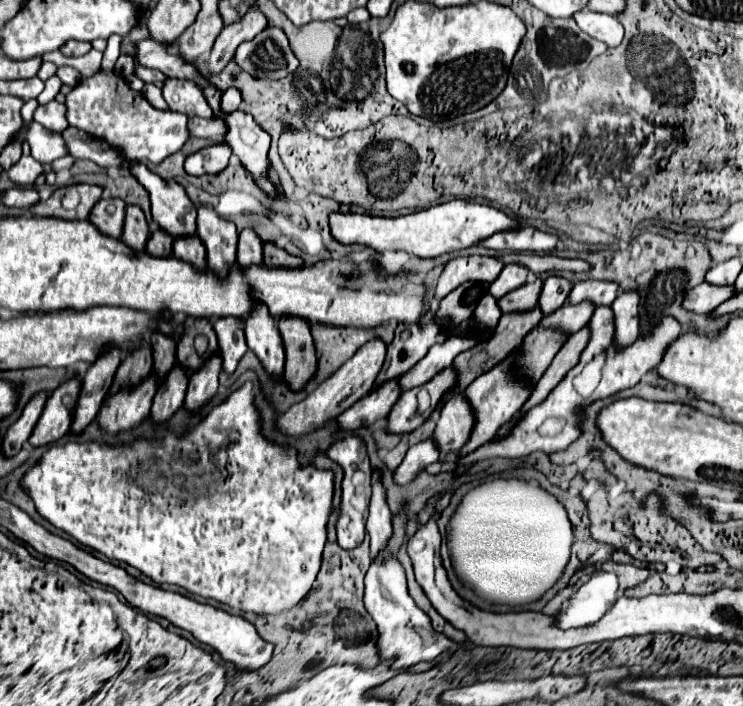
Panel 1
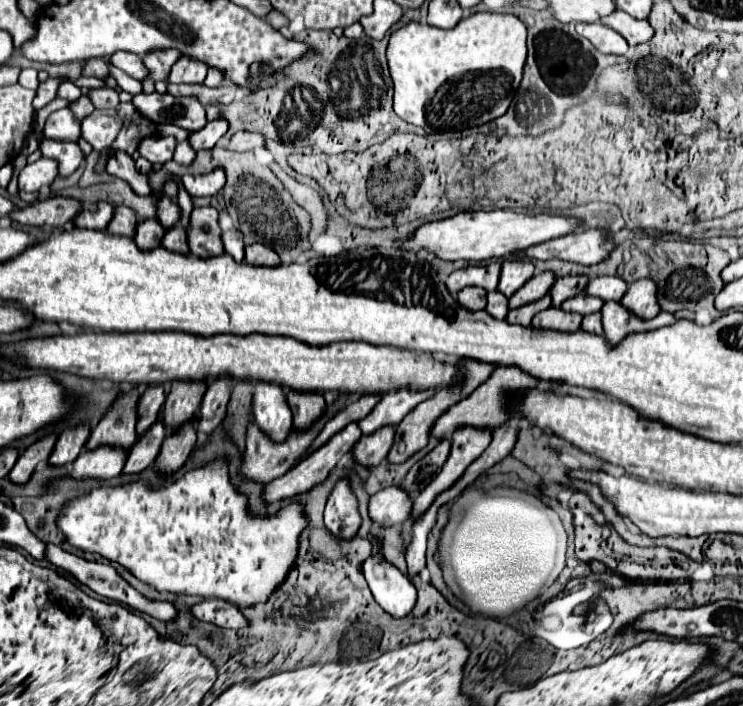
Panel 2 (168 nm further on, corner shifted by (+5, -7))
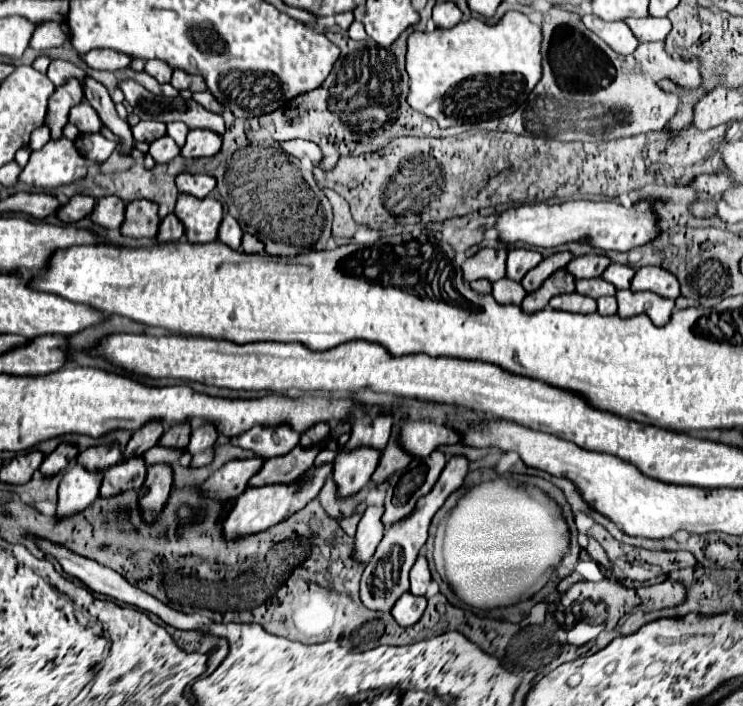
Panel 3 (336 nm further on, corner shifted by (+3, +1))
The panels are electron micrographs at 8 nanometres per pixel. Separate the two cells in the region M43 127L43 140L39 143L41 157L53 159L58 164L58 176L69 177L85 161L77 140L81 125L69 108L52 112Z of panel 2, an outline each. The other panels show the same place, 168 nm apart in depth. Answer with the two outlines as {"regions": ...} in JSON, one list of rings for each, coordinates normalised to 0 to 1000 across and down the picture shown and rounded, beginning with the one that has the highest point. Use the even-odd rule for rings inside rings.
{"regions":[[[[93,153],[70,159],[62,171],[58,180],[59,195],[104,201],[109,193],[109,177]]],[[[58,195],[51,207],[55,222],[77,229],[78,249],[82,251],[93,251],[114,228],[104,201]]]]}

